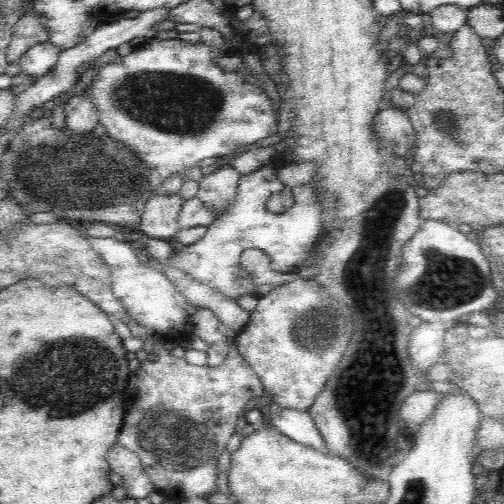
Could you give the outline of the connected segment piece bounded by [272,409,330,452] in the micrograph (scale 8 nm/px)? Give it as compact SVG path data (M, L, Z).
M282 409L279 416L274 417L272 422L280 429L280 432L296 442L316 448L316 450L322 450L322 452L330 452L326 448L326 441L322 437L322 433L307 411Z

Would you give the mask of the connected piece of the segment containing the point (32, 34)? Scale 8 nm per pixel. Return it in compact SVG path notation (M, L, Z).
M27 12L13 26L10 46L6 52L6 61L9 64L18 63L24 52L27 52L32 46L48 41L48 29L38 21L32 12Z

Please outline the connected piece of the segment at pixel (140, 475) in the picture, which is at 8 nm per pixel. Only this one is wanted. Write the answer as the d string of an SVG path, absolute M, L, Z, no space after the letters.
M117 442L107 453L109 468L122 477L124 481L122 487L126 490L127 497L137 501L156 492L154 484L150 481L135 452Z

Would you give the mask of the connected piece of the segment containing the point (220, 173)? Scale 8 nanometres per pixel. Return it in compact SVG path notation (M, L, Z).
M231 166L214 170L212 174L200 180L196 197L206 208L214 212L216 217L222 216L238 194L240 178L241 174Z

